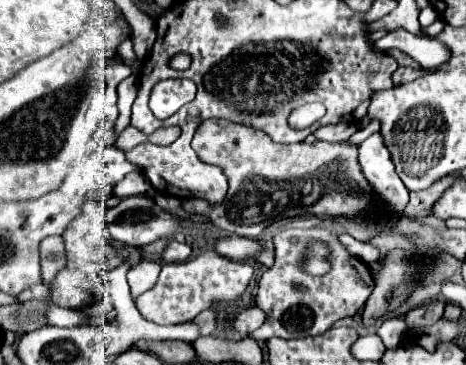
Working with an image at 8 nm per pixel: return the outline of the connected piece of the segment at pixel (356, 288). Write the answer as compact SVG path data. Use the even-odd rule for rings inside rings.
M286 219L274 231L276 263L272 269L264 271L264 275L260 277L260 283L258 283L260 287L258 287L258 295L256 295L256 307L262 307L262 311L266 311L266 323L250 335L252 339L266 341L272 337L300 339L300 337L320 335L326 329L330 329L336 321L356 315L358 309L370 297L370 293L374 289L374 277L370 273L368 263L350 255L348 249L340 243L338 233L322 231L312 225L314 225L314 221L308 221L308 219L300 219L300 221ZM312 239L324 239L332 247L332 269L330 269L330 273L326 273L322 277L312 277L298 269L302 251L306 247L306 243ZM296 285L306 285L308 291L300 293L300 291L296 291Z

